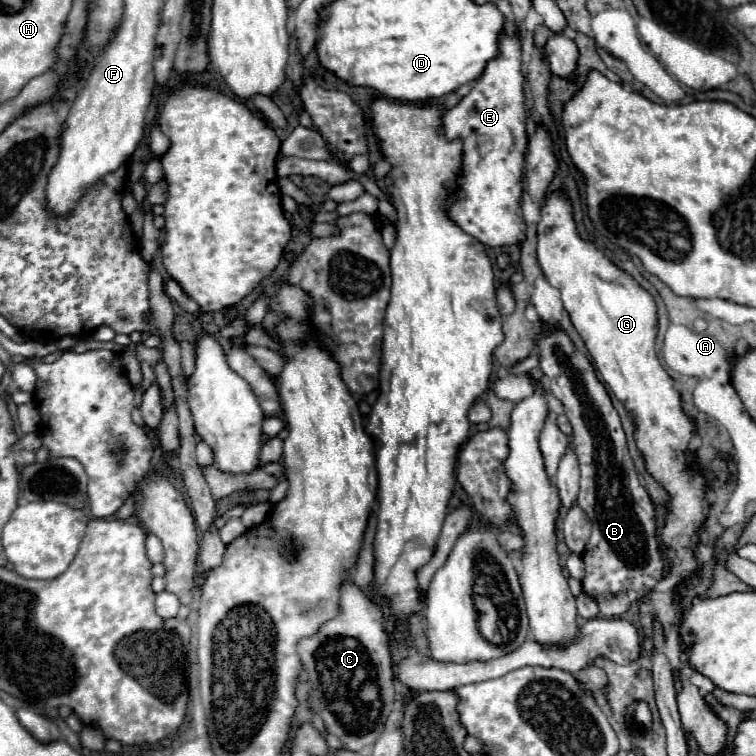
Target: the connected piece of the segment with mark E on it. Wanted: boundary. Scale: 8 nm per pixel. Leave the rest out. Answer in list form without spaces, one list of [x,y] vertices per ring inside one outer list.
[[[503,31],[501,55],[491,59],[469,95],[443,117],[445,137],[463,139],[463,175],[459,177],[457,199],[449,207],[451,219],[471,237],[487,247],[501,247],[501,235],[525,235],[521,225],[521,167],[525,153],[525,113],[521,39]]]

